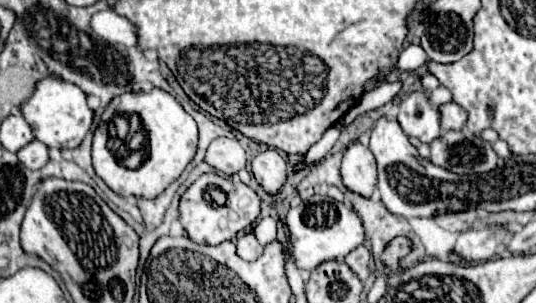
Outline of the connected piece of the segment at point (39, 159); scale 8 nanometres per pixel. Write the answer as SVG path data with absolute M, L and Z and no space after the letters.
M31 140L27 146L23 146L17 152L17 158L29 168L29 170L39 170L47 164L49 160L49 152L47 146L43 146L39 140Z

